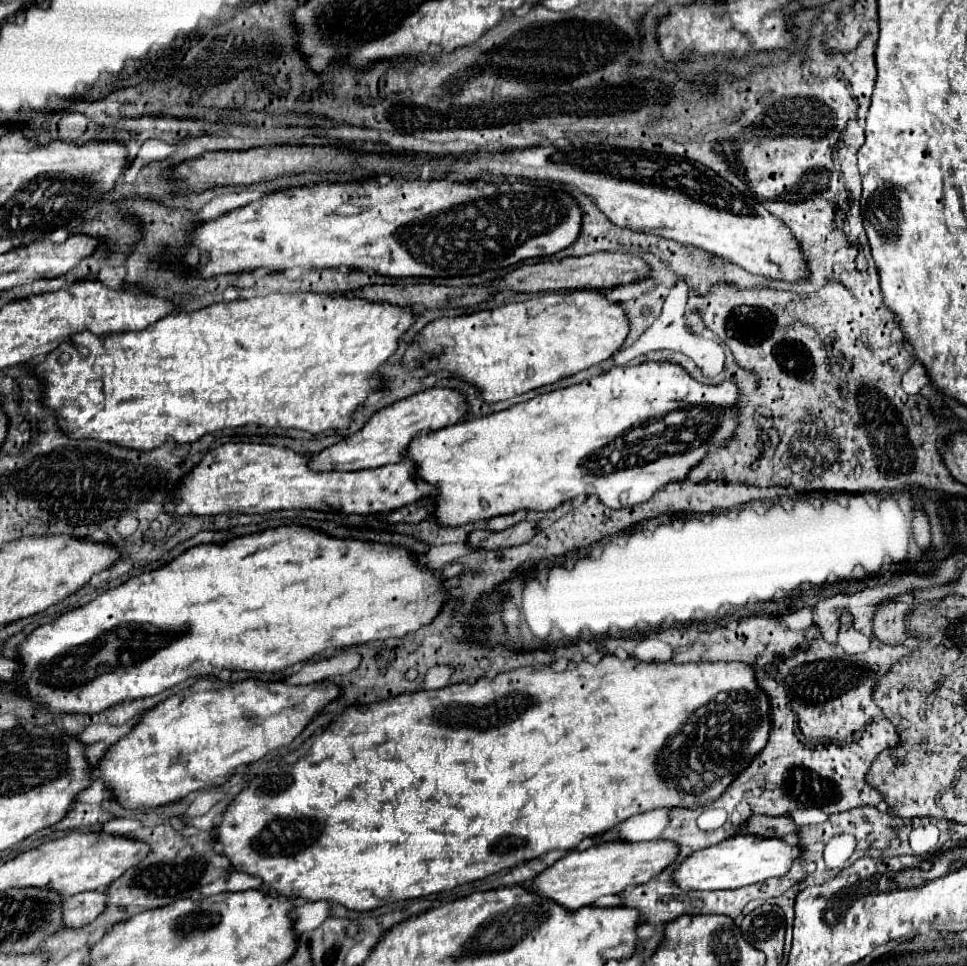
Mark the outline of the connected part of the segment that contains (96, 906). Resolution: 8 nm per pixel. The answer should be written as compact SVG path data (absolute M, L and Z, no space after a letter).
M90 890L80 892L72 898L64 900L64 924L66 928L78 928L94 922L102 908L106 908L106 892L102 890Z

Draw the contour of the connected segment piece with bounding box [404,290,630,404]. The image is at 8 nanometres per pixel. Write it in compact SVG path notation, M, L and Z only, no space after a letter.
M584 290L584 292L572 292L572 294L542 294L520 304L506 304L494 310L482 310L468 316L436 320L420 332L418 336L420 348L408 350L404 360L410 366L414 366L418 356L424 358L424 354L428 352L442 354L436 360L426 362L426 368L430 372L446 370L446 372L452 372L456 378L468 380L470 384L478 386L482 390L484 400L492 404L498 400L520 396L528 390L554 384L560 378L574 376L590 366L596 366L608 360L622 348L628 332L630 332L630 322L626 312L618 302L608 300L606 294L602 292Z

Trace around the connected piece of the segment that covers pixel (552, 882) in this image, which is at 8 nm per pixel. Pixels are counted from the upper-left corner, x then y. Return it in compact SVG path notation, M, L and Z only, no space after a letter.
M650 840L650 842L600 842L590 846L584 852L568 852L556 864L546 868L532 884L532 890L540 896L546 896L566 908L582 908L590 906L598 898L606 894L620 894L626 888L634 888L650 882L664 868L676 862L680 854L680 846L668 840Z

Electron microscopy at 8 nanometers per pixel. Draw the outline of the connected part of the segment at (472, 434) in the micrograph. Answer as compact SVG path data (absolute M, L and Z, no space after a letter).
M646 360L638 366L624 366L624 368L614 366L612 370L604 372L600 376L594 376L590 380L584 380L576 386L546 392L528 402L514 404L508 410L502 410L502 412L496 412L490 416L482 416L482 418L474 418L474 420L464 420L454 426L446 426L438 432L428 432L426 436L414 438L414 442L410 444L410 450L408 450L410 456L406 460L412 460L418 466L418 472L422 474L422 478L426 482L438 486L438 492L436 492L438 506L434 510L434 522L442 524L442 526L462 526L462 524L470 524L470 522L490 520L494 516L512 514L516 510L546 512L546 510L560 506L562 502L568 502L568 500L580 496L580 494L594 494L610 508L630 508L630 506L648 502L658 490L662 490L668 484L686 482L688 472L692 472L704 460L706 454L710 454L716 448L726 448L728 442L736 438L736 430L740 424L738 402L740 402L740 390L734 380L724 380L720 384L702 384L696 378L692 378L680 364Z

